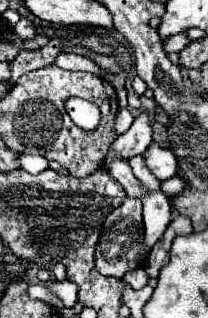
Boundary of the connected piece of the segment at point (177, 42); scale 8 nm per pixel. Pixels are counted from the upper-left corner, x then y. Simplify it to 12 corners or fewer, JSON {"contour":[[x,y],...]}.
{"contour":[[184,34],[162,40],[164,52],[180,52],[188,38]]}

